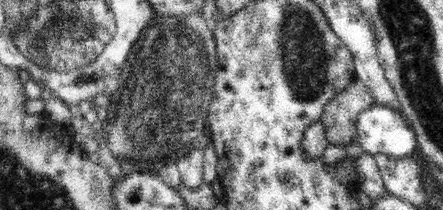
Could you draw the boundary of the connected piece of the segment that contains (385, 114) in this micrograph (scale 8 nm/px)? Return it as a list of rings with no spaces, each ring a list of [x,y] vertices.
[[[371,105],[358,118],[355,136],[367,155],[387,155],[402,159],[412,155],[418,140],[410,123],[393,107]]]

